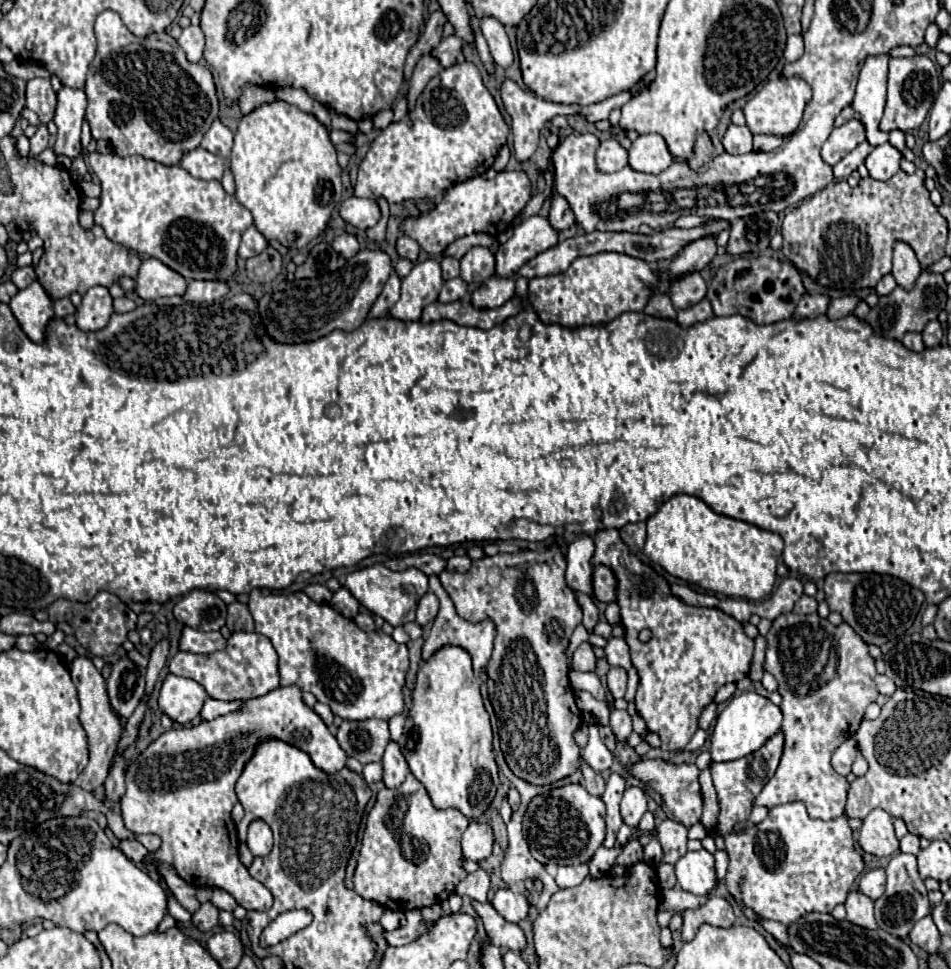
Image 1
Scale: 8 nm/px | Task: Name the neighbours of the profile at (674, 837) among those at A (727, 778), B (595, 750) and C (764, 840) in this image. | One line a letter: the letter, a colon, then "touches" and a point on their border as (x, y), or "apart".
A: apart
B: apart
C: apart

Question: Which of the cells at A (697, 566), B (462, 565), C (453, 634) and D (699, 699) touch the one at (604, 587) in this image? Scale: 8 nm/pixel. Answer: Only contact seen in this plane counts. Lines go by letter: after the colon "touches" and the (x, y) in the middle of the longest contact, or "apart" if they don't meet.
A: apart
B: apart
C: apart
D: touches (613, 575)

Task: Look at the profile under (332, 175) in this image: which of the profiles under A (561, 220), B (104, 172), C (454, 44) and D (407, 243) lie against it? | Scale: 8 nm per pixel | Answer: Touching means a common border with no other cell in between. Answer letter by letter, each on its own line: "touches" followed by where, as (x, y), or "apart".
A: apart
B: touches (246, 208)
C: apart
D: apart

